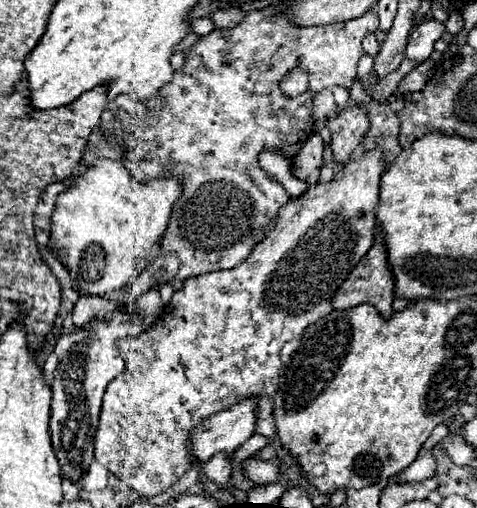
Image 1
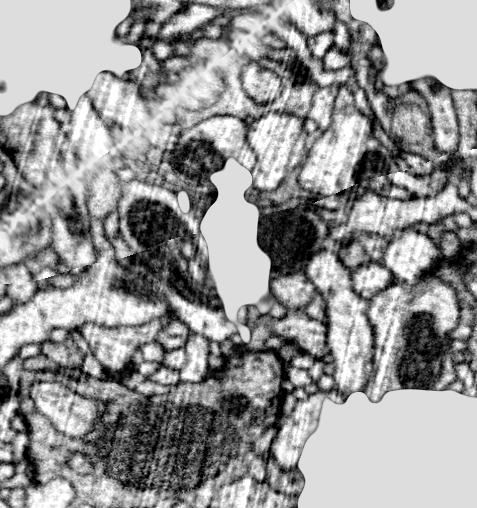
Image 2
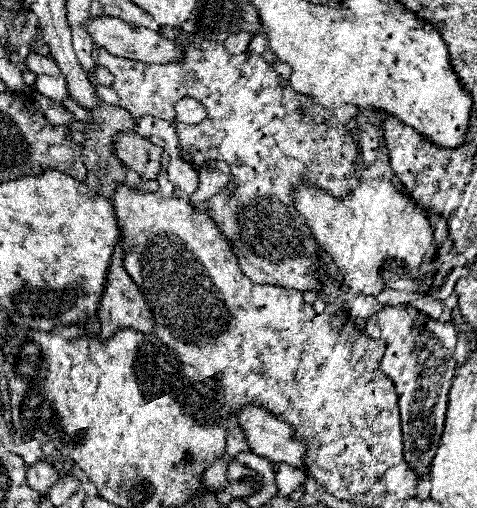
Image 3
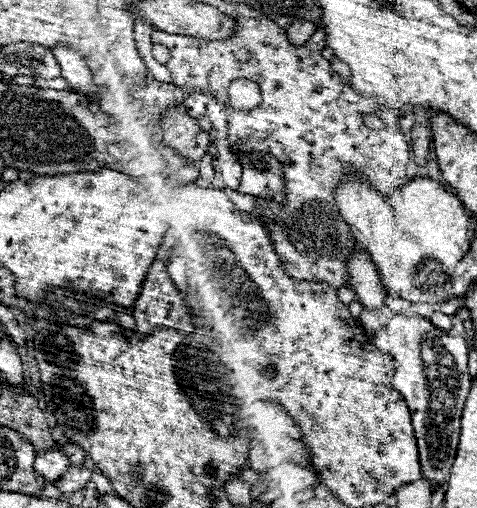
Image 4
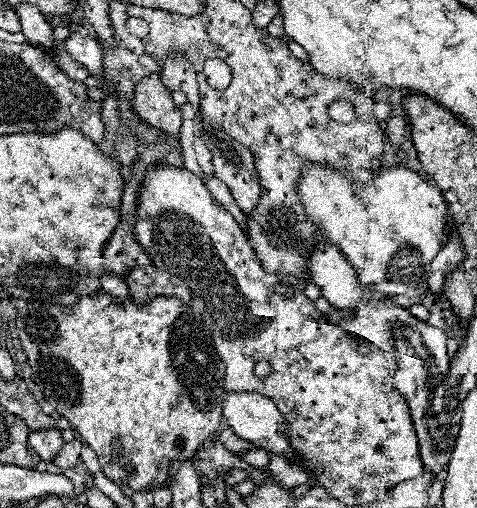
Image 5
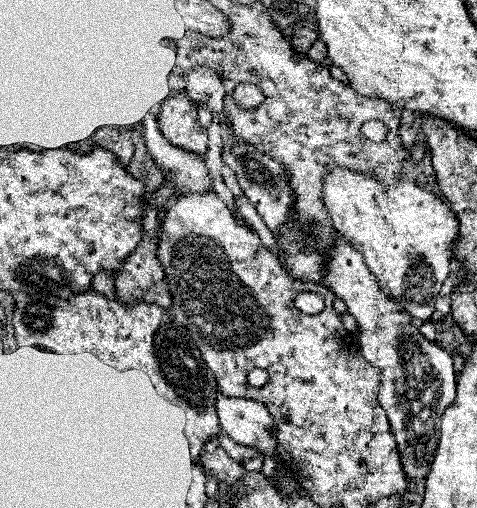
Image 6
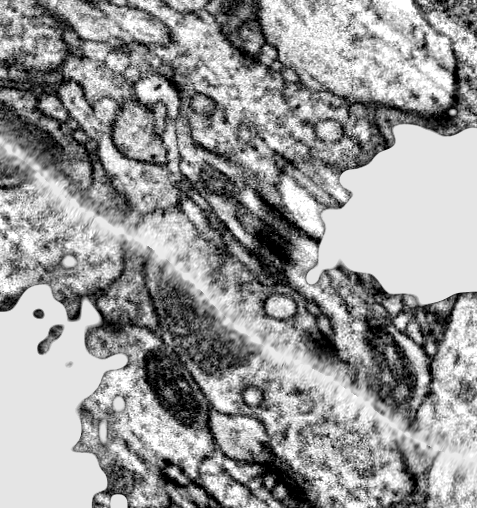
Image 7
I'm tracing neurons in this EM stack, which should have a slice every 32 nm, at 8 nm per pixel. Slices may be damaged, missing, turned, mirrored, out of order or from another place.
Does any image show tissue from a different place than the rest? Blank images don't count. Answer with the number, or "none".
2

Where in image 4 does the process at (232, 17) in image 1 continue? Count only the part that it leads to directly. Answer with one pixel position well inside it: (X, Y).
(302, 30)

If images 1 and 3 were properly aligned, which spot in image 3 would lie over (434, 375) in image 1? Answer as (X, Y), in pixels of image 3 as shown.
(57, 417)

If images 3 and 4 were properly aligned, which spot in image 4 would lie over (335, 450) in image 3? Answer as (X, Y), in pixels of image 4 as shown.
(348, 458)

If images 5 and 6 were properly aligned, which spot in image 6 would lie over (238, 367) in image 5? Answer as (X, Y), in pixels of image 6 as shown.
(232, 376)

